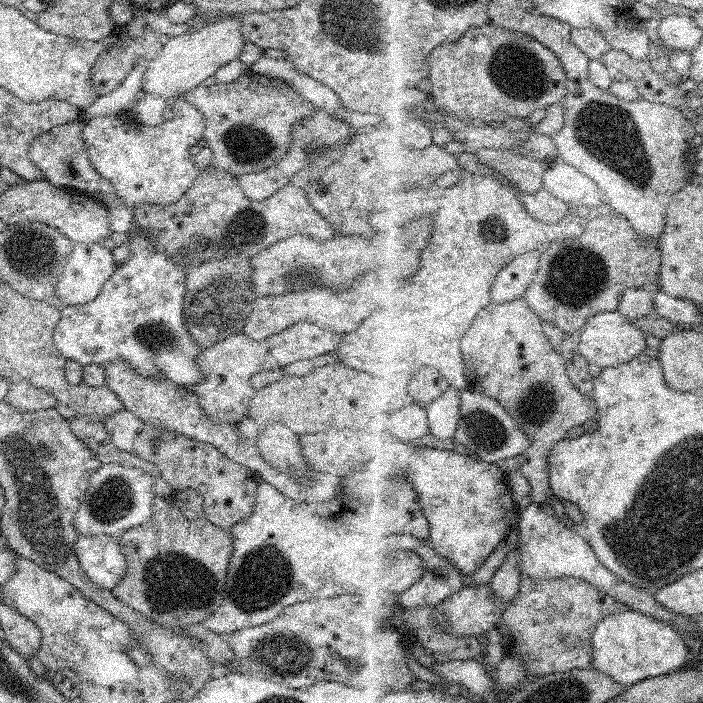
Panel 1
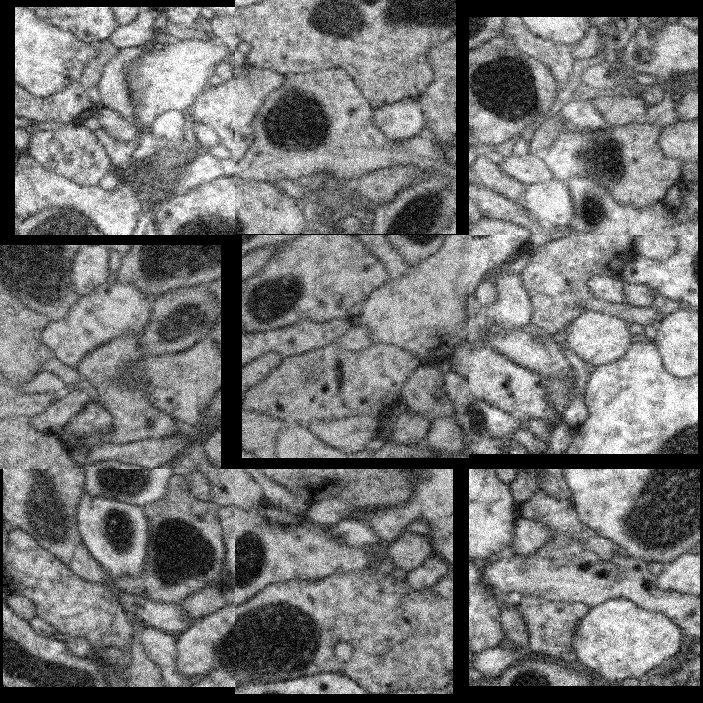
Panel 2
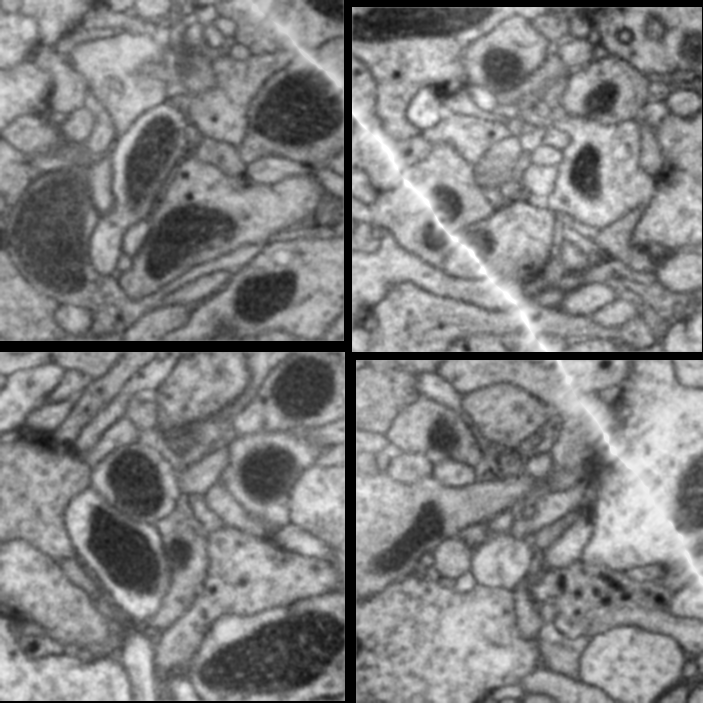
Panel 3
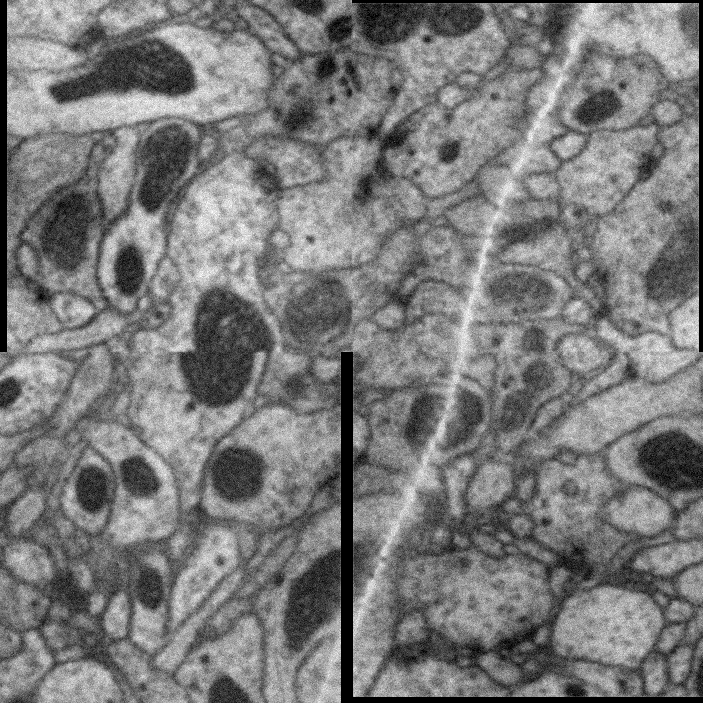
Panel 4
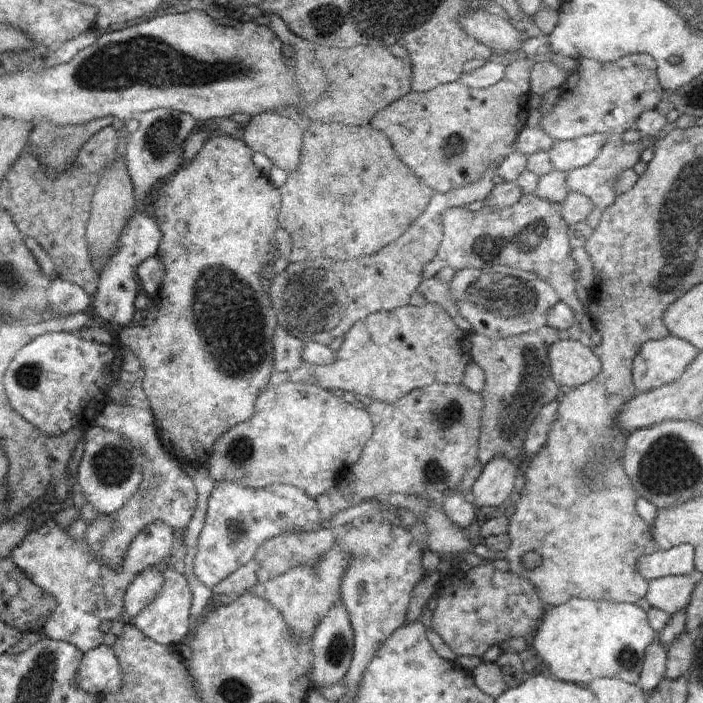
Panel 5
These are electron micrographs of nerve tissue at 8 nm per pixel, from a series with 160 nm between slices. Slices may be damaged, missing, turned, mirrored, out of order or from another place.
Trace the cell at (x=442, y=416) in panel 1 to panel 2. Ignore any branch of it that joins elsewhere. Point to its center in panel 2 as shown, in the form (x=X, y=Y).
(x=445, y=437)

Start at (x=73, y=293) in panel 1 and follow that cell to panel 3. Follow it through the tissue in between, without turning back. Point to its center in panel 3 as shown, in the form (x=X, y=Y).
(x=142, y=159)

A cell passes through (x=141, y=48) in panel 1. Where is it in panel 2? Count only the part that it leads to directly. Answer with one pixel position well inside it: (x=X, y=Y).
(x=113, y=83)

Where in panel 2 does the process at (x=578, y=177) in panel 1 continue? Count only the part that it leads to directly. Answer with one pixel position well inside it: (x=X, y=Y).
(x=550, y=203)

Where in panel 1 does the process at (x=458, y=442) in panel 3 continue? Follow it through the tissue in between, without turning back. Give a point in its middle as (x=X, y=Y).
(x=427, y=385)

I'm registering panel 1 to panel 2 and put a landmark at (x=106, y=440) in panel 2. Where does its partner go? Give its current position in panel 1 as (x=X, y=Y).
(x=120, y=437)

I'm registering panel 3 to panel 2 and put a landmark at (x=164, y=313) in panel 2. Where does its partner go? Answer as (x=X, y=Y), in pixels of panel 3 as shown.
(x=174, y=297)

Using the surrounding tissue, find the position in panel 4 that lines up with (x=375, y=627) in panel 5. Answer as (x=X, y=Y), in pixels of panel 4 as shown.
(x=378, y=612)

